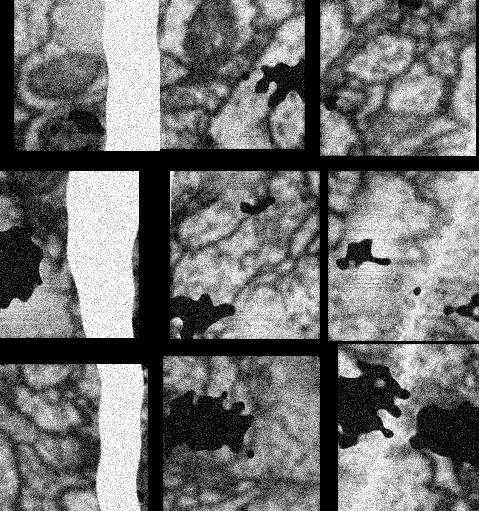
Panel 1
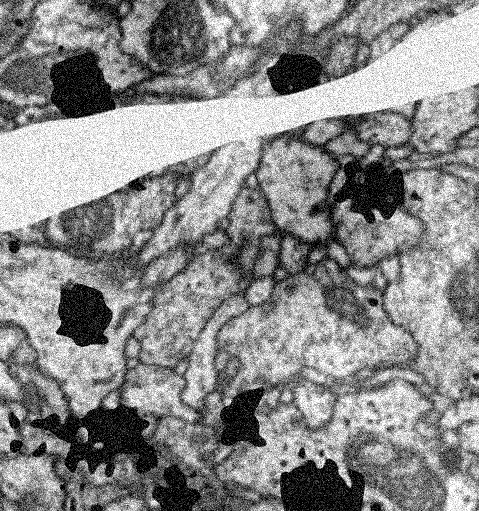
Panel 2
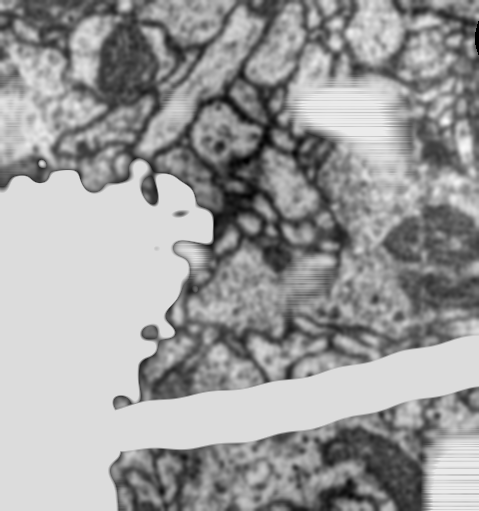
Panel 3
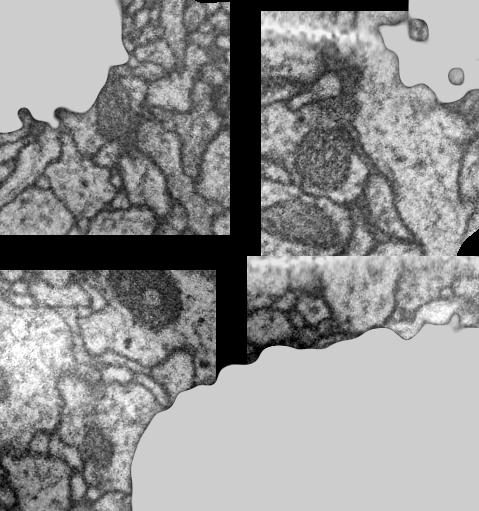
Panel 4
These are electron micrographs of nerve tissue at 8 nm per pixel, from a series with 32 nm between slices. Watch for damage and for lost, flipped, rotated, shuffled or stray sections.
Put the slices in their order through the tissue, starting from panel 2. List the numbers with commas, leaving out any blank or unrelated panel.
2, 4, 1, 3

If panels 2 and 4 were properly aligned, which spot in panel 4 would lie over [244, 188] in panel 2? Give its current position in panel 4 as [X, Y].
[407, 310]

